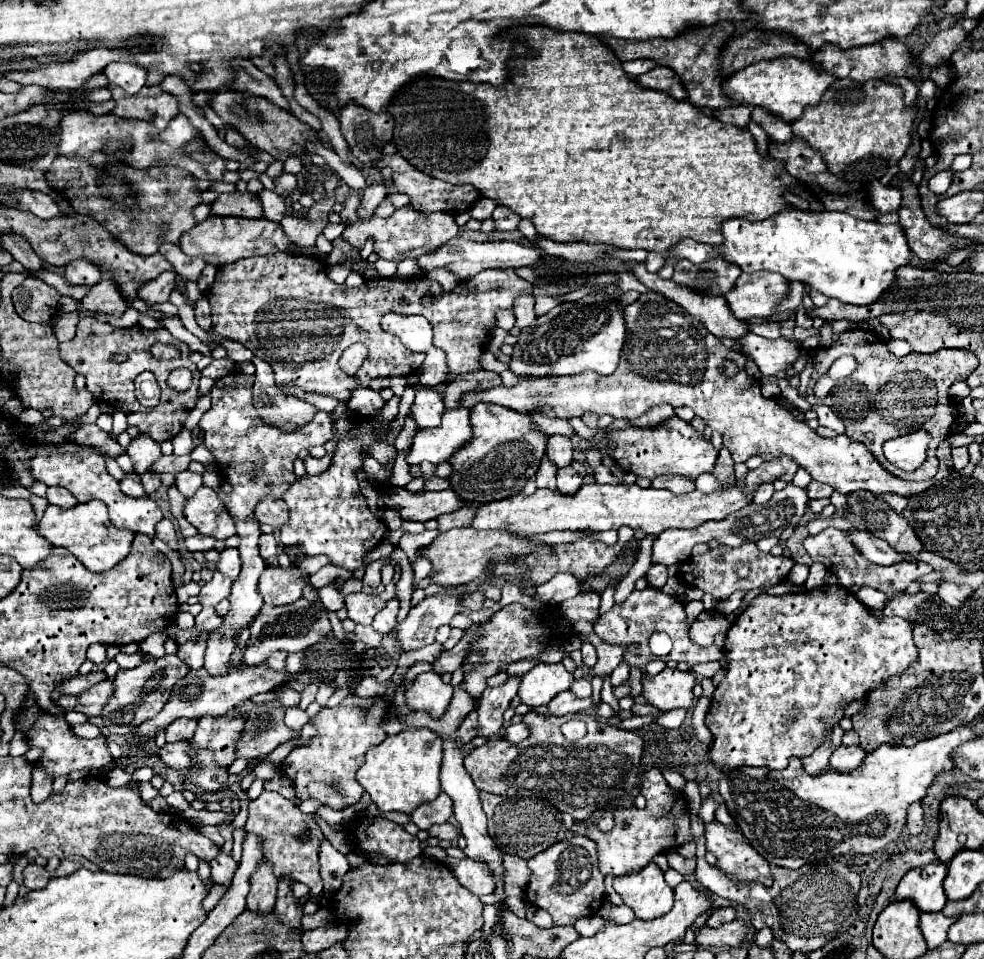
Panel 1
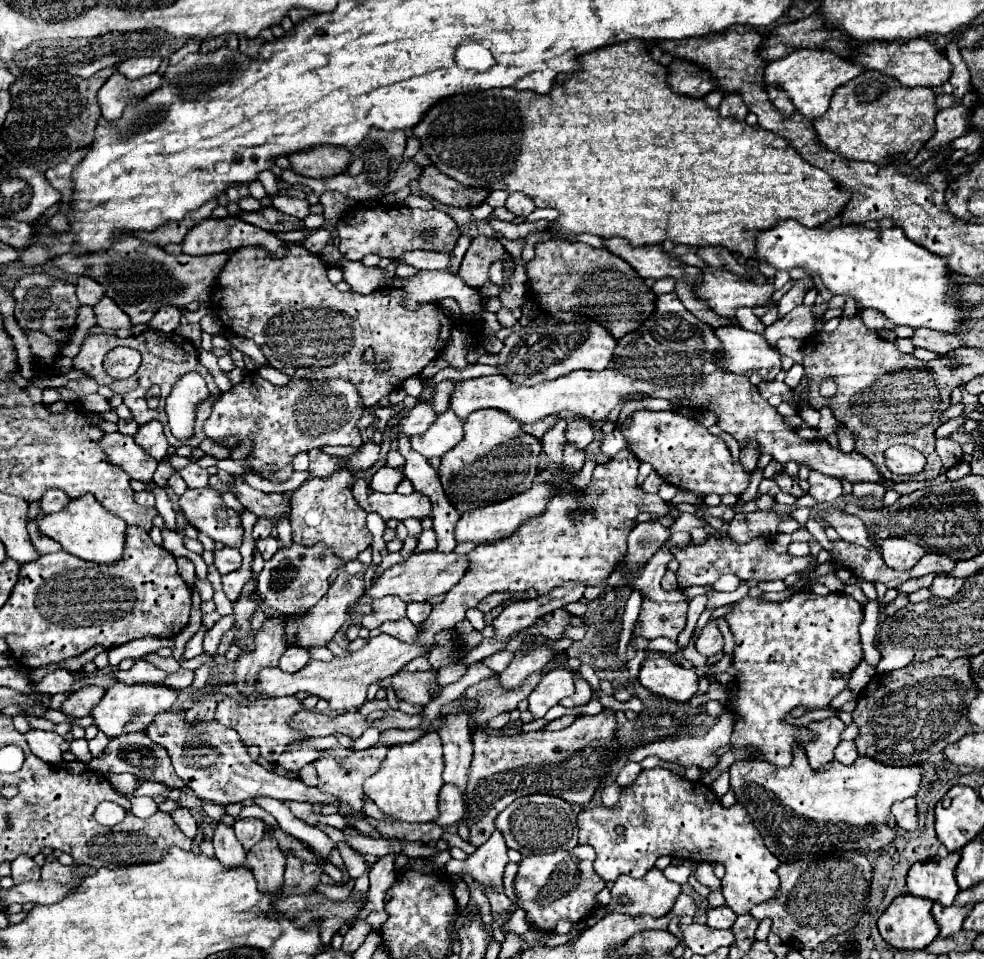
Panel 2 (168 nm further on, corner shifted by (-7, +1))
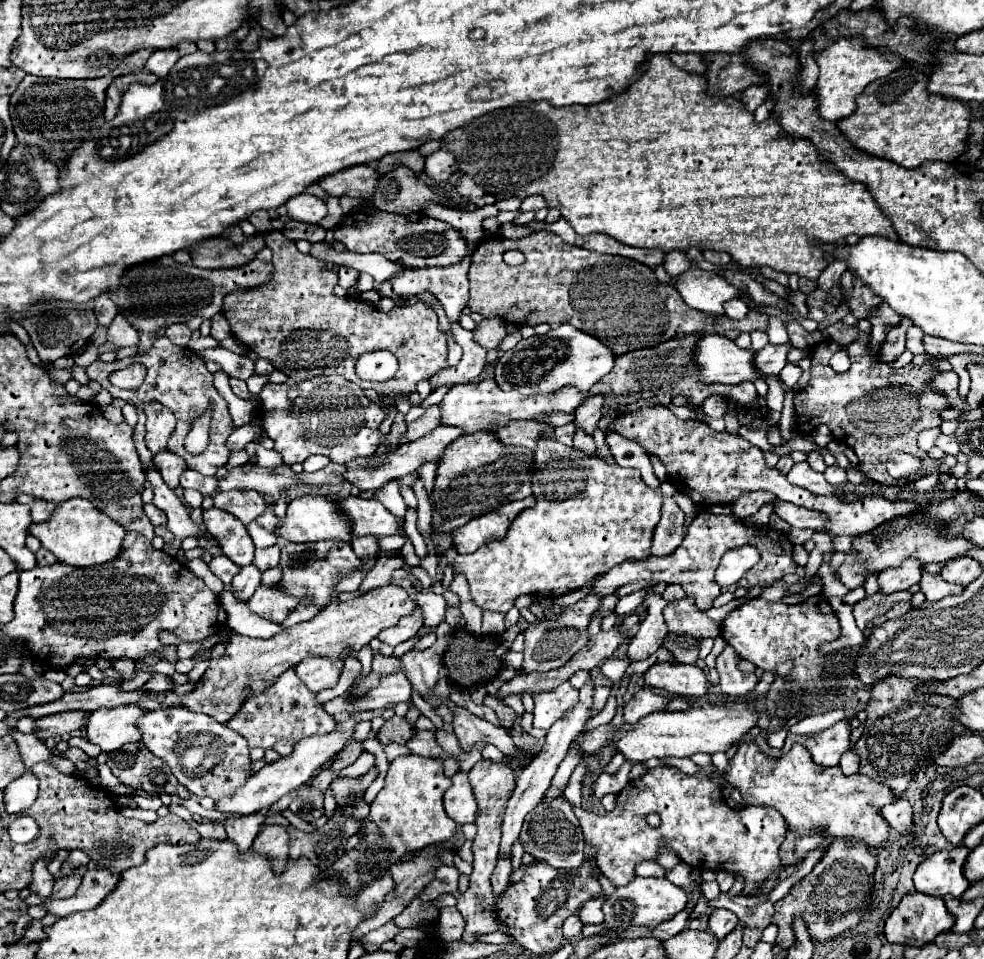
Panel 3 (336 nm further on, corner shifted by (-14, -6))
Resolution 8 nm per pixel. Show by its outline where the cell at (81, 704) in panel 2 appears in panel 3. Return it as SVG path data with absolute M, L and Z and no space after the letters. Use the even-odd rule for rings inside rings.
M67 711L67 713L39 717L39 719L35 719L35 737L45 741L45 737L69 735L71 731L83 729L81 727L83 717L87 717L87 713L83 713L83 711Z

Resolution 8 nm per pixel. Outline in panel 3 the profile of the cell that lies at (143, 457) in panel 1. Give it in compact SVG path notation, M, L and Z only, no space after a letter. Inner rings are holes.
M153 401L145 407L145 415L147 415L147 435L145 435L145 443L149 447L149 451L155 455L163 449L167 449L167 439L175 429L175 415L161 403Z

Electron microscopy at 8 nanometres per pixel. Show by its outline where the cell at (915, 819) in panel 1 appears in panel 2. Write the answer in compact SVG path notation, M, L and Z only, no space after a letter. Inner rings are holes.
M916 798L902 800L900 804L892 806L892 814L896 816L896 822L904 830L916 830L918 828L918 808Z

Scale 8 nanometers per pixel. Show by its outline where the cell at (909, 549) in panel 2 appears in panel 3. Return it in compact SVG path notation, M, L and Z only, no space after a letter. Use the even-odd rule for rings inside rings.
M907 559L907 563L903 563L903 567L883 571L877 575L879 591L885 595L895 593L895 591L905 591L921 581L921 571L923 569L919 567L919 563L915 563L915 559Z

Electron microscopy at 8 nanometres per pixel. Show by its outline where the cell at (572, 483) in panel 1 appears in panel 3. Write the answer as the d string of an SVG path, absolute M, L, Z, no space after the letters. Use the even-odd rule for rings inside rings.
M577 429L575 435L573 435L573 445L579 447L581 451L587 451L587 453L595 453L595 441L591 435L587 435L583 429Z

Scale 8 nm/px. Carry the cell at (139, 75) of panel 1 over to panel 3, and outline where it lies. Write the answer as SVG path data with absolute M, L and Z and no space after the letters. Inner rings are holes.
M171 47L171 49L161 49L161 51L155 51L155 53L149 57L145 69L151 71L151 73L155 73L157 77L165 77L165 75L171 71L171 67L175 65L177 59L179 59L179 53L177 53L175 47Z

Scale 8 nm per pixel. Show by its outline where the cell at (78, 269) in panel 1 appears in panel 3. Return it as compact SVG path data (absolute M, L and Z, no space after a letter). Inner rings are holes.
M99 295L99 299L95 299L95 317L99 325L109 327L117 313L119 313L119 307L107 295Z

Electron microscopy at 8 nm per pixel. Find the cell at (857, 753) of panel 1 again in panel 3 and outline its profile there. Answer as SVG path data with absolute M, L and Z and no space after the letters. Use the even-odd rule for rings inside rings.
M847 751L843 757L841 757L841 763L839 763L843 775L853 775L859 771L859 757L853 753L853 751Z

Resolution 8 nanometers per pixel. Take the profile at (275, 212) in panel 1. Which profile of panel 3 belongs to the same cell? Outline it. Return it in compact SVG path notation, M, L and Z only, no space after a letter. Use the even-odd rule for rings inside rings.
M303 193L303 195L297 195L295 199L291 199L291 203L287 203L287 211L289 211L289 217L295 221L319 223L327 215L327 205L323 199Z

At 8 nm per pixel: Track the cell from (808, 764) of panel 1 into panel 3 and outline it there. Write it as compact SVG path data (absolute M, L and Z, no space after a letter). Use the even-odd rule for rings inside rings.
M839 721L815 737L801 737L788 732L781 749L770 747L761 735L758 735L755 740L761 751L775 758L781 757L791 749L793 744L799 743L811 753L815 763L823 767L834 767L839 765L841 756L851 747L849 735L851 735L849 725L845 721Z

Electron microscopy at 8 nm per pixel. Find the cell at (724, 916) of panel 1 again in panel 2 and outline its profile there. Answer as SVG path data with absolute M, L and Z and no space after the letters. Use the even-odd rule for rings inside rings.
M728 906L708 910L708 926L712 928L732 928L734 922L736 922L736 914Z

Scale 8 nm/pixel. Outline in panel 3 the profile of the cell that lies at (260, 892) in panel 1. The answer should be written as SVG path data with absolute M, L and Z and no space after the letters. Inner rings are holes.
M281 825L263 827L257 833L251 849L261 855L267 855L271 859L271 865L275 867L275 871L283 871L283 867L287 863L287 851L289 851L287 829Z

